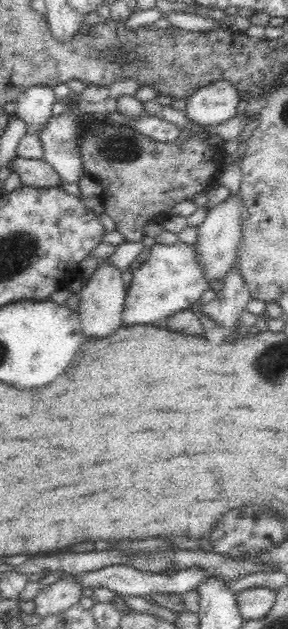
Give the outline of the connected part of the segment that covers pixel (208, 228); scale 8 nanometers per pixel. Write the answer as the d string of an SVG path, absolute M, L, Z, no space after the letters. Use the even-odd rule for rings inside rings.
M229 195L224 201L208 210L203 223L198 227L198 240L194 244L198 260L204 269L207 285L213 281L223 280L227 272L236 265L237 248L243 229L243 210L241 195Z

